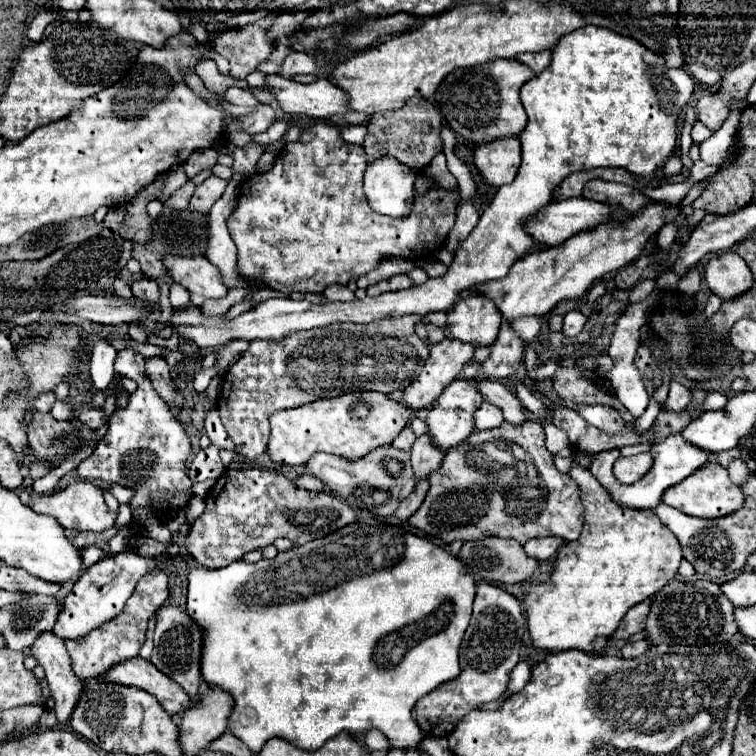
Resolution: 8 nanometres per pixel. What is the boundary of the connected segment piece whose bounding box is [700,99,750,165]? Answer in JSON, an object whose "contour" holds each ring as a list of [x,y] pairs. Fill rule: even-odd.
{"contour":[[[742,99],[742,103],[738,105],[738,109],[734,109],[730,113],[730,117],[726,119],[726,123],[720,127],[718,133],[714,133],[710,139],[700,143],[700,159],[708,165],[718,165],[722,161],[722,157],[726,155],[728,147],[734,143],[732,135],[738,129],[738,119],[740,119],[740,111],[746,109],[750,103],[746,99]]]}

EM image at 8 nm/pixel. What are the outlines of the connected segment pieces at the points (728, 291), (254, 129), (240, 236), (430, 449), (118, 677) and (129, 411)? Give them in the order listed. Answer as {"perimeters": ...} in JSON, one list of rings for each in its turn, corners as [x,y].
{"perimeters":[[[[724,253],[720,257],[710,259],[704,277],[710,291],[718,295],[722,301],[746,293],[754,283],[748,265],[736,253]]],[[[258,105],[256,113],[252,113],[248,117],[240,117],[238,121],[244,125],[246,133],[254,135],[254,133],[266,131],[276,121],[276,113],[274,113],[274,109],[270,105]]],[[[316,121],[304,127],[298,141],[286,143],[282,155],[278,155],[274,167],[266,173],[256,173],[242,181],[236,207],[228,217],[228,231],[238,247],[236,271],[252,281],[282,291],[286,295],[294,291],[322,293],[330,285],[346,285],[350,279],[370,273],[384,257],[416,259],[418,255],[436,253],[456,219],[460,205],[460,191],[446,191],[432,187],[428,199],[414,199],[414,211],[404,219],[390,219],[378,215],[366,203],[363,176],[367,168],[366,153],[360,145],[348,145],[342,141],[340,131],[334,125]]],[[[420,435],[412,445],[412,467],[416,479],[426,479],[442,463],[442,451],[432,443],[430,435]]],[[[134,657],[134,659],[118,663],[110,671],[102,673],[100,679],[106,683],[116,683],[116,685],[148,691],[150,695],[158,699],[158,703],[170,715],[178,715],[190,705],[190,699],[182,691],[182,687],[178,687],[170,677],[164,677],[150,661],[142,657]]],[[[126,347],[122,351],[118,351],[116,355],[116,365],[114,369],[130,379],[134,379],[138,383],[136,393],[130,395],[130,403],[126,409],[116,409],[116,413],[110,417],[110,429],[106,433],[106,437],[98,443],[98,447],[94,449],[94,453],[84,459],[78,465],[78,475],[86,481],[106,481],[106,479],[140,479],[136,483],[136,495],[130,501],[130,507],[144,507],[150,513],[156,513],[160,517],[168,517],[170,513],[174,513],[176,509],[184,507],[190,499],[192,499],[192,481],[186,475],[186,459],[190,455],[190,439],[184,431],[184,427],[180,425],[180,421],[170,413],[168,405],[160,399],[160,395],[154,391],[150,379],[146,379],[144,375],[144,357]]]]}

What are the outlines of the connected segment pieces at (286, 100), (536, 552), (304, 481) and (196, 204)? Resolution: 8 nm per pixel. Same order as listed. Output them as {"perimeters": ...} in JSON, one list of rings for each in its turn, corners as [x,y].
{"perimeters":[[[[266,75],[262,89],[270,89],[284,117],[308,115],[328,117],[334,113],[346,113],[346,93],[336,89],[326,77],[318,77],[310,85],[296,83],[282,75]]],[[[536,537],[536,539],[530,539],[524,545],[524,549],[528,555],[534,555],[540,561],[544,561],[544,559],[550,559],[560,549],[560,545],[564,545],[562,537]]],[[[298,475],[294,479],[294,485],[302,487],[306,491],[322,491],[322,487],[324,487],[322,481],[318,477],[314,477],[314,475]]],[[[208,177],[204,183],[200,183],[192,195],[192,201],[190,201],[190,211],[194,213],[202,213],[202,215],[208,215],[210,213],[210,207],[224,195],[224,189],[226,189],[228,181],[220,179],[220,177]]]]}

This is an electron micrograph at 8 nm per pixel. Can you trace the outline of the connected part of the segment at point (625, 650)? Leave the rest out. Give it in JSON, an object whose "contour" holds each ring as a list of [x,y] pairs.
{"contour":[[[628,641],[628,643],[622,647],[622,657],[634,659],[634,657],[640,657],[646,649],[648,649],[648,643],[646,643],[646,641]]]}

